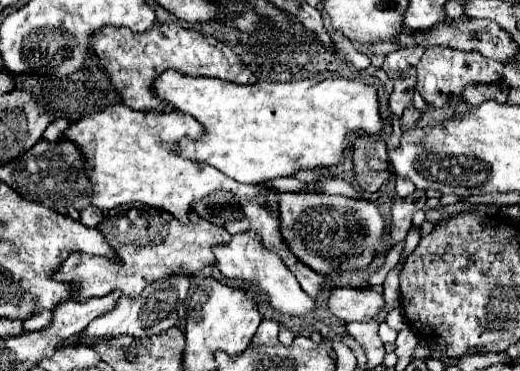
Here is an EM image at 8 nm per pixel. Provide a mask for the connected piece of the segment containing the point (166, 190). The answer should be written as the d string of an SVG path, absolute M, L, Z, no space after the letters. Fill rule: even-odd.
M124 104L108 106L86 118L74 122L62 136L82 146L86 154L86 168L94 186L92 202L102 210L142 202L174 214L182 224L188 224L192 202L202 200L216 190L226 190L236 196L256 196L262 186L240 184L210 164L192 162L174 152L174 146L184 138L200 140L204 126L190 114L172 112L138 112Z

